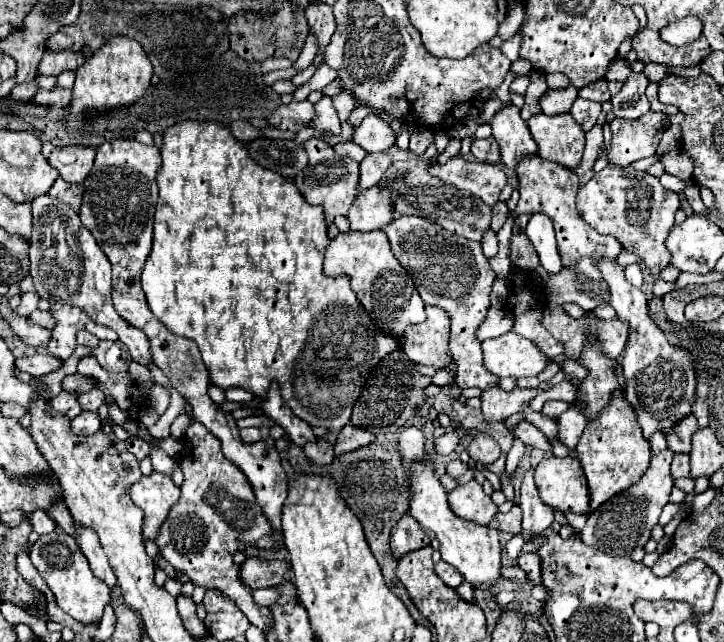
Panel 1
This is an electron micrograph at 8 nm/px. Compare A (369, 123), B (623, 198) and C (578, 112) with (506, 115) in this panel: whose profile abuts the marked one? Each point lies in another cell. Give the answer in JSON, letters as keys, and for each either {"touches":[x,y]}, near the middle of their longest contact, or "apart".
{"A":"apart","B":"apart","C":"apart"}

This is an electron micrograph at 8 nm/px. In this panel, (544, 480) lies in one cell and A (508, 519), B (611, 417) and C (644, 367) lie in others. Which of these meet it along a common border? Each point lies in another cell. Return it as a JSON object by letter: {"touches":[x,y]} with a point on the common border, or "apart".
{"A":"apart","B":{"touches":[587,482]},"C":"apart"}

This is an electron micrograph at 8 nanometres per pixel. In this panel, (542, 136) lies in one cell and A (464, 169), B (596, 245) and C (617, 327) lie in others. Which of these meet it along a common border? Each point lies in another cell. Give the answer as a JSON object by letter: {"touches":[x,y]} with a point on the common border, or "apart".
{"A":"apart","B":{"touches":[555,161]},"C":"apart"}

